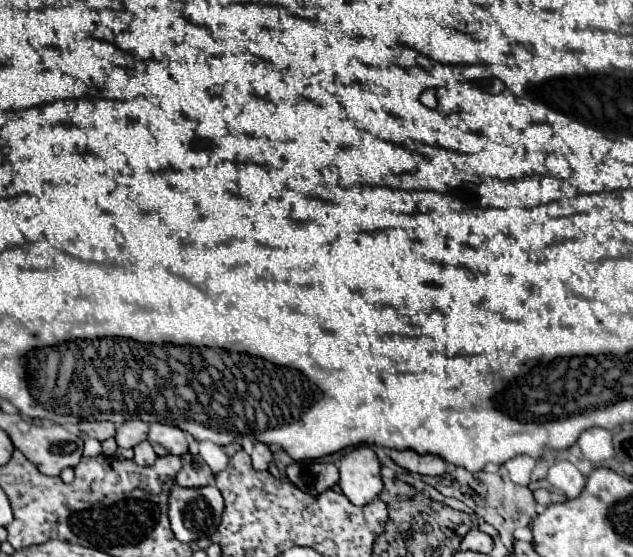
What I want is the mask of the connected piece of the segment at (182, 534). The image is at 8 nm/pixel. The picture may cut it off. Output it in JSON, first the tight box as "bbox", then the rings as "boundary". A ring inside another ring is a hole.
{"bbox":[170,485,224,541],"boundary":[[[214,485],[200,489],[174,487],[170,493],[170,523],[178,541],[212,537],[222,521],[224,499]]]}

